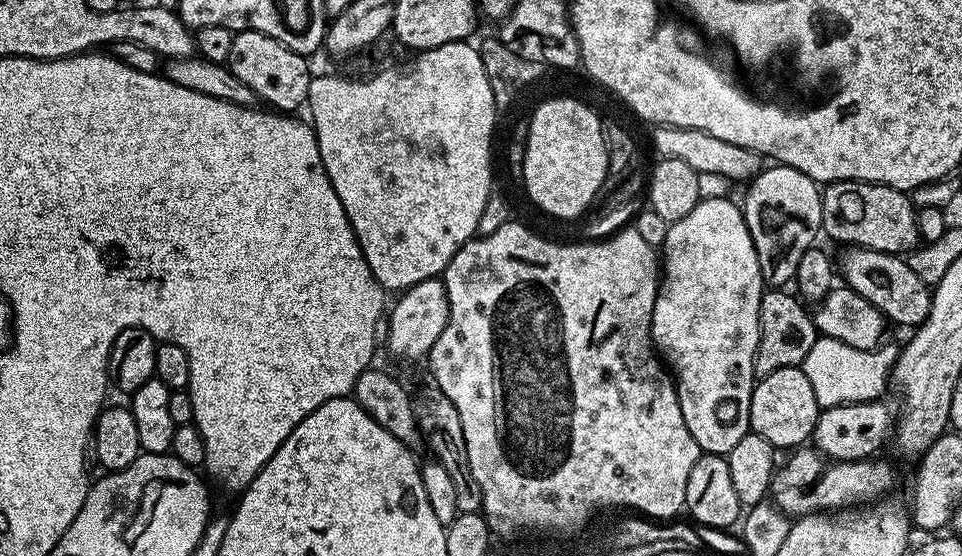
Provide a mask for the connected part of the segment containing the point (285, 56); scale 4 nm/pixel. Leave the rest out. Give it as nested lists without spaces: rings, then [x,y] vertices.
[[[238,32],[234,35],[234,46],[230,46],[230,58],[227,66],[234,74],[234,78],[246,82],[246,86],[250,86],[250,90],[254,90],[257,101],[264,103],[265,100],[268,103],[265,105],[271,106],[281,113],[292,114],[297,111],[295,108],[303,109],[308,103],[310,82],[314,75],[314,69],[308,63],[310,63],[309,57],[290,50],[282,42],[278,42],[266,34],[261,32]]]

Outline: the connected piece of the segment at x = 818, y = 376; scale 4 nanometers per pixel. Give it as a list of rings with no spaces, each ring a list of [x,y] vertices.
[[[820,336],[810,348],[801,368],[814,389],[815,400],[822,408],[876,400],[884,394],[882,392],[889,385],[891,370],[896,364],[899,349],[898,344],[888,340],[870,351],[857,350],[839,342],[838,339]]]

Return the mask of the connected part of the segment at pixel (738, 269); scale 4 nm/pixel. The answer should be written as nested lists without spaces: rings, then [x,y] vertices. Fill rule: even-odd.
[[[712,196],[702,198],[686,214],[686,218],[673,220],[668,225],[668,233],[662,247],[662,279],[660,288],[656,292],[656,301],[654,302],[654,314],[652,315],[652,342],[662,357],[663,363],[670,369],[676,385],[678,402],[682,406],[682,418],[686,418],[686,430],[690,430],[690,438],[698,442],[701,453],[709,456],[727,457],[738,442],[750,431],[748,423],[750,422],[750,398],[754,387],[754,358],[756,357],[756,347],[760,337],[760,323],[758,314],[760,313],[760,297],[764,295],[766,285],[760,277],[760,267],[758,266],[758,254],[754,250],[754,242],[750,238],[750,230],[744,221],[744,210],[739,203],[727,200],[724,196]]]

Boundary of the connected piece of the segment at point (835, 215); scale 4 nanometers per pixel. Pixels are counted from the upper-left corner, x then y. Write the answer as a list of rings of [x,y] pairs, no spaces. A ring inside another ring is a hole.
[[[834,180],[822,192],[822,232],[837,240],[840,246],[869,248],[879,252],[908,254],[917,247],[920,232],[916,229],[916,213],[909,193],[899,192],[885,184],[868,184],[864,180]]]

